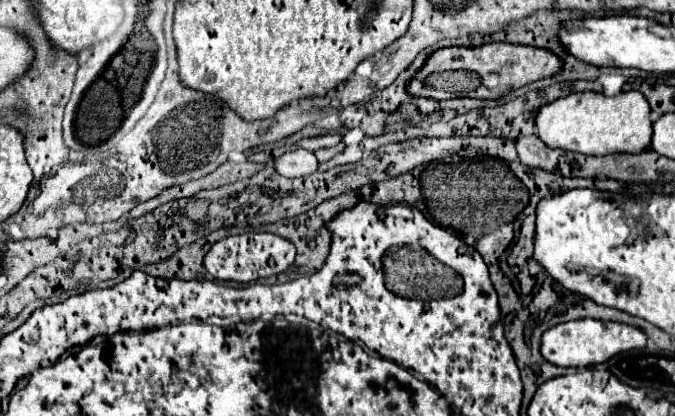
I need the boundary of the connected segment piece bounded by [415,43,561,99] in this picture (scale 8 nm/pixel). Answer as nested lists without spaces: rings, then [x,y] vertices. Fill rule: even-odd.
[[[487,43],[479,47],[443,47],[433,51],[421,71],[417,71],[417,79],[423,79],[423,75],[435,73],[435,71],[471,71],[477,73],[481,79],[481,85],[473,91],[459,93],[457,97],[475,97],[475,99],[499,99],[507,91],[523,87],[527,83],[533,83],[543,77],[551,77],[561,69],[561,61],[557,55],[537,49],[537,47],[525,47],[525,45],[511,45],[511,43]]]

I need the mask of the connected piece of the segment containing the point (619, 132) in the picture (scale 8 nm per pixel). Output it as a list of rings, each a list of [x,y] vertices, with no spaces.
[[[581,91],[543,105],[535,117],[537,137],[547,147],[559,147],[583,155],[641,153],[651,141],[649,105],[639,91],[621,91],[613,97],[595,91]]]

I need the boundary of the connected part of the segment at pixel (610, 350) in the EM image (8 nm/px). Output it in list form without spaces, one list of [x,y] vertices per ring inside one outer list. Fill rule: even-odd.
[[[577,319],[569,323],[559,323],[551,329],[547,329],[541,337],[541,353],[543,359],[557,365],[557,367],[587,367],[587,365],[597,365],[605,363],[617,353],[631,351],[631,349],[641,349],[645,347],[647,337],[641,329],[623,325],[623,323],[603,323],[597,319]]]

